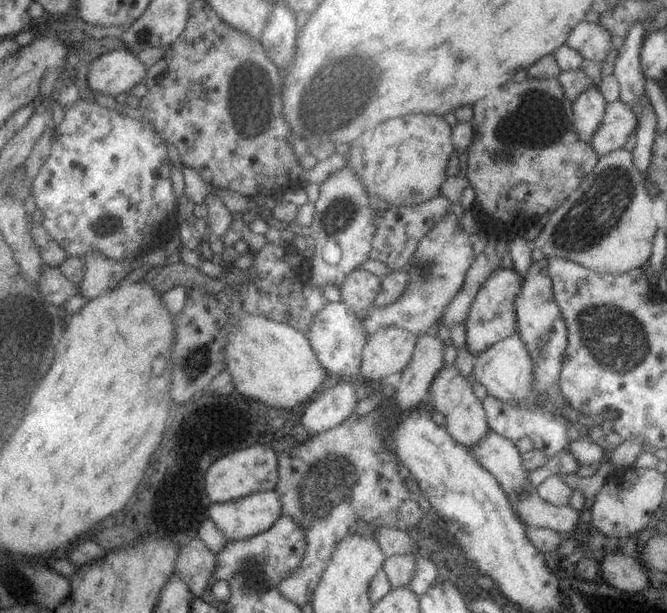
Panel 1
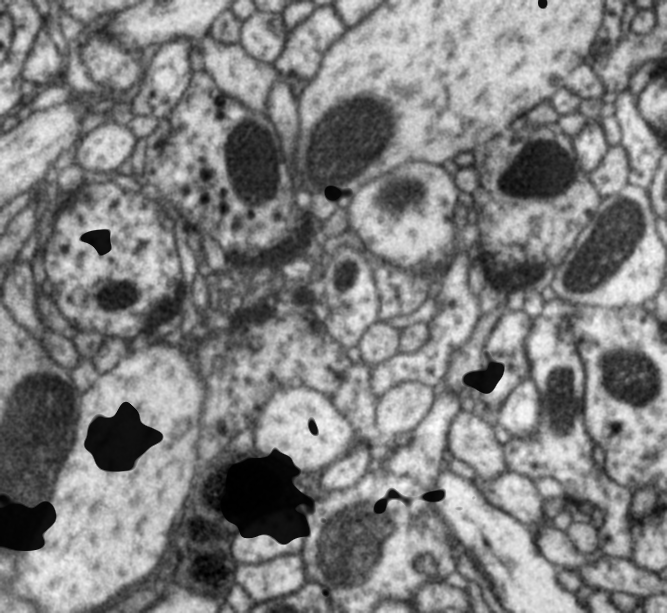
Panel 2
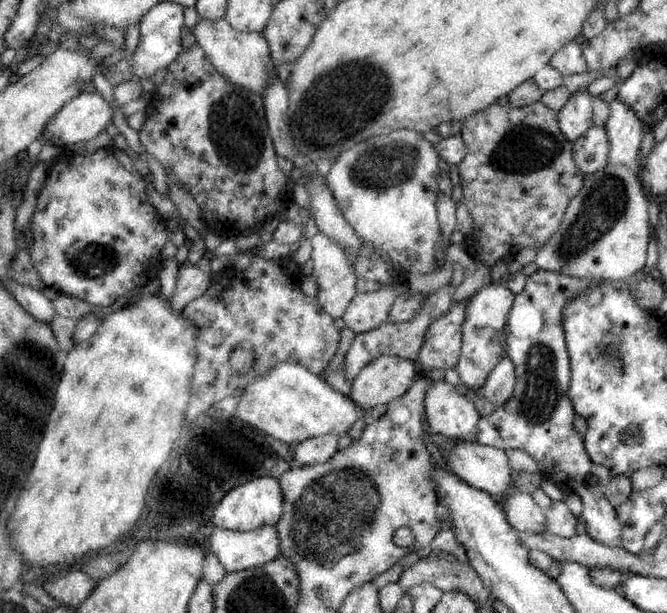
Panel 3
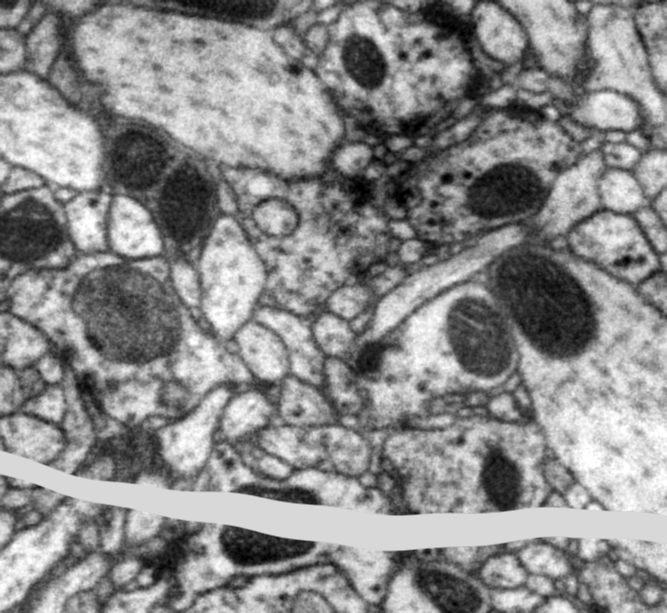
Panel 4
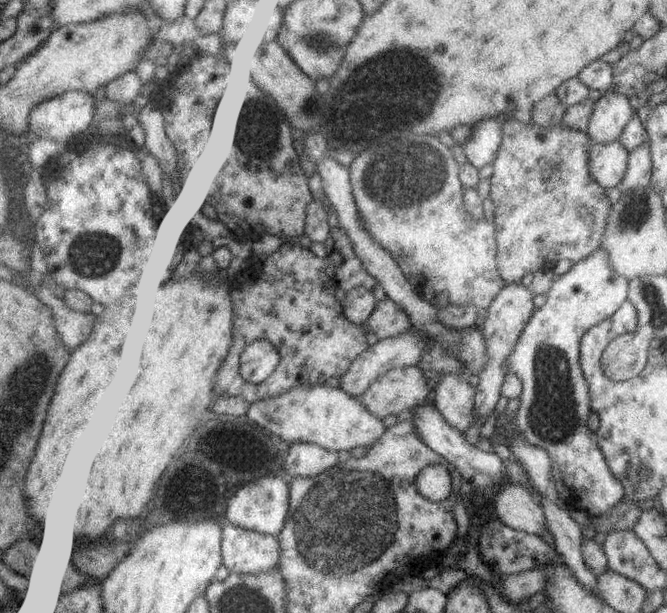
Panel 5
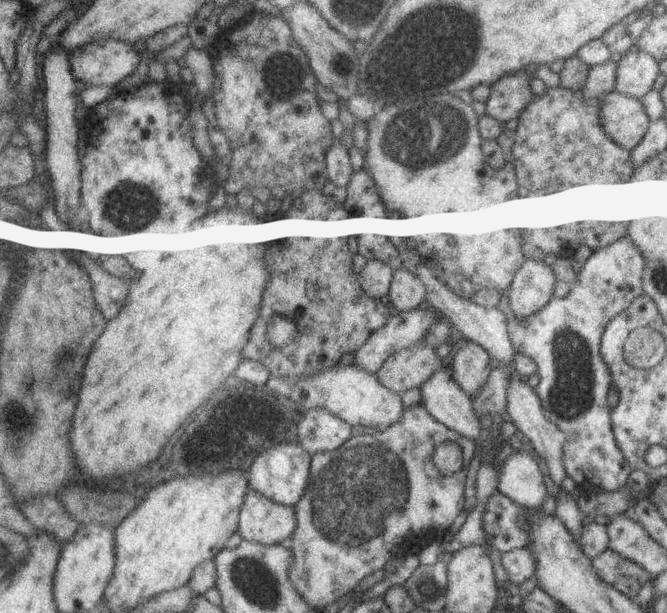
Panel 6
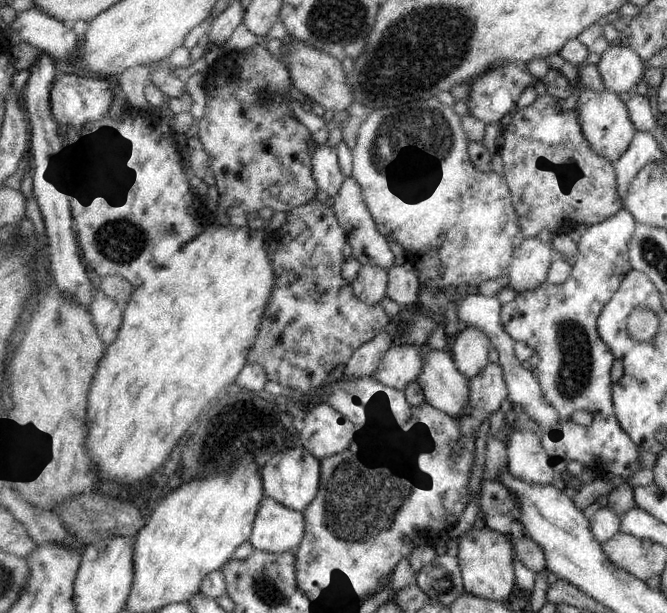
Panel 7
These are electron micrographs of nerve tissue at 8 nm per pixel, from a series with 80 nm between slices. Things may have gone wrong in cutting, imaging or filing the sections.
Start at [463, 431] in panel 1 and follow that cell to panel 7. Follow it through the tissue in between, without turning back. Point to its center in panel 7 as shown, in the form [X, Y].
[471, 352]

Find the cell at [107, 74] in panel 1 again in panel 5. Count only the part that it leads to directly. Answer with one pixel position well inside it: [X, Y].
[69, 115]

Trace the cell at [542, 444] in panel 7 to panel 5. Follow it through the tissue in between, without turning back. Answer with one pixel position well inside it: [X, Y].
[515, 506]

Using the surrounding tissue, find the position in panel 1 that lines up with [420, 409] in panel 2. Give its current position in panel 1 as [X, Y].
[401, 358]

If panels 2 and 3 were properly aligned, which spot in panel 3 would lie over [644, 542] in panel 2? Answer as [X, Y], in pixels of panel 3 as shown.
[620, 520]

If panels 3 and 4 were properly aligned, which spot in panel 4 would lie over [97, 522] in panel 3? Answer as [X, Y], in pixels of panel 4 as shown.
[105, 77]

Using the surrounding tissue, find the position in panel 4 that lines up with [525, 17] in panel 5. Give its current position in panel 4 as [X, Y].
[645, 445]

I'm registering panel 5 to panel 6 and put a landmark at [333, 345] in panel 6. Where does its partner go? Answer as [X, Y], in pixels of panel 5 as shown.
[312, 374]

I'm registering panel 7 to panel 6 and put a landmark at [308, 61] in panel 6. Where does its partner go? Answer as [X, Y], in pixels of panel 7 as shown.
[291, 79]

